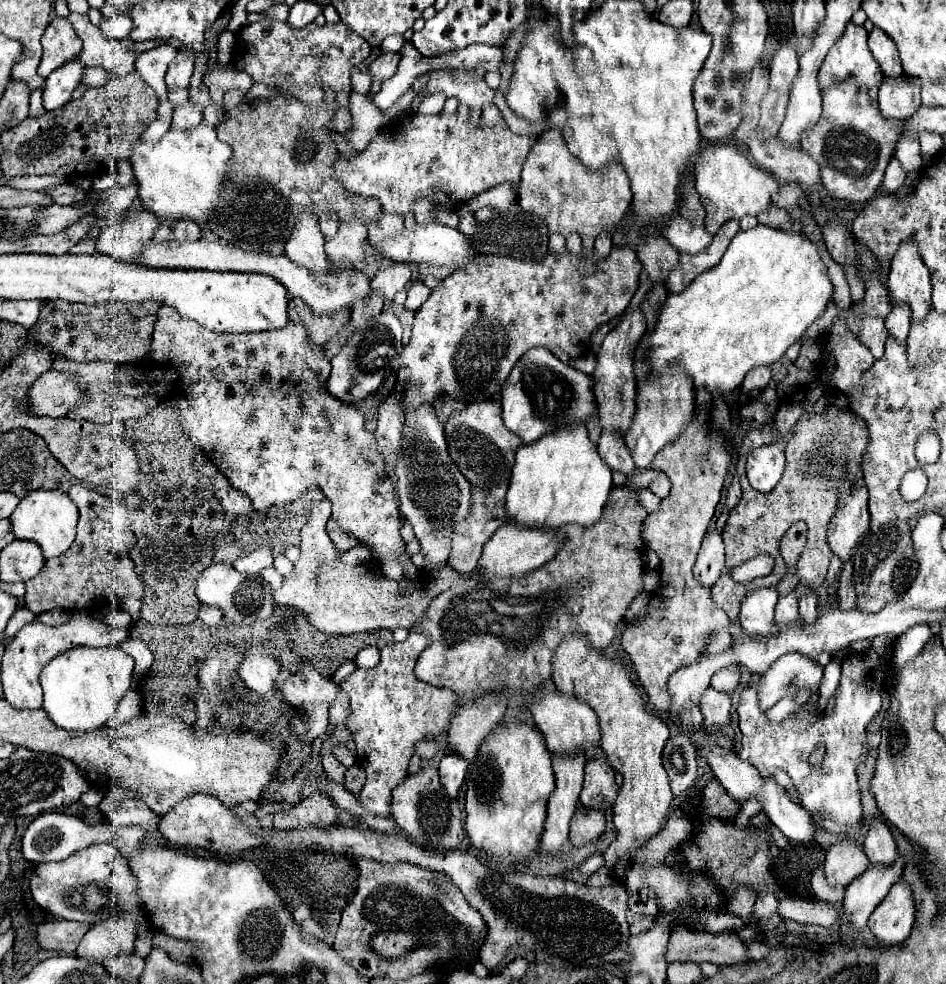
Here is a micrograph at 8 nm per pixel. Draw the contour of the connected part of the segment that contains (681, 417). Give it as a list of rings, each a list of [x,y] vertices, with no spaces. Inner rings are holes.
[[[667,368],[663,374],[665,376],[649,376],[649,380],[639,386],[637,412],[629,432],[625,434],[625,444],[637,468],[649,468],[655,454],[681,434],[695,412],[695,388],[689,376],[677,368]]]

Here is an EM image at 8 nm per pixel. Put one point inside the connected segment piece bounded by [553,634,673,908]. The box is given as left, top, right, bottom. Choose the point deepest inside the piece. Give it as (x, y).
(633, 739)

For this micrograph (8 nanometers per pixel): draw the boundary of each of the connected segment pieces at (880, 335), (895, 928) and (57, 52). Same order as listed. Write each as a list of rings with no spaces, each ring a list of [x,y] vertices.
[[[865,318],[863,324],[861,324],[861,330],[857,334],[857,338],[869,346],[871,354],[875,358],[881,358],[883,356],[883,350],[885,350],[885,340],[887,340],[887,332],[885,332],[885,326],[883,326],[883,318]]]
[[[899,880],[897,884],[891,886],[889,894],[871,914],[869,930],[881,942],[901,944],[911,934],[913,922],[915,922],[913,896],[909,896],[909,888],[905,888],[905,882]]]
[[[67,18],[51,20],[43,38],[43,58],[39,64],[39,76],[47,78],[53,70],[81,54],[81,40],[77,38],[71,22]]]

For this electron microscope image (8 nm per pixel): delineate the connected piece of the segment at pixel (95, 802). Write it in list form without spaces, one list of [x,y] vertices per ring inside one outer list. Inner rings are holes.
[[[89,788],[87,792],[81,794],[81,802],[83,802],[85,806],[99,806],[101,800],[103,800],[103,794],[101,794],[99,790],[95,790],[95,788]]]

